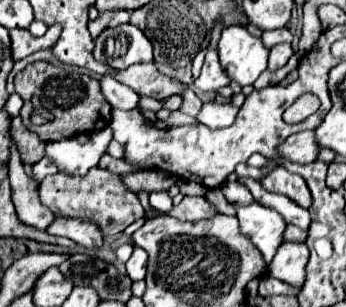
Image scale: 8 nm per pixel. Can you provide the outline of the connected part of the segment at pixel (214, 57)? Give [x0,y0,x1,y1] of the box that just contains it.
[194,49,230,91]

